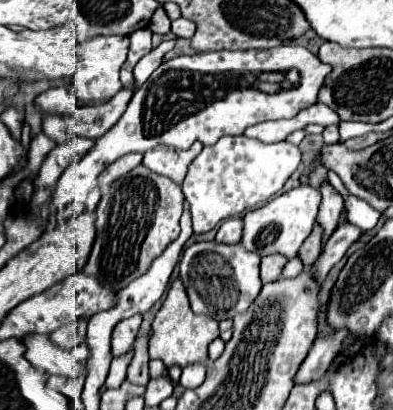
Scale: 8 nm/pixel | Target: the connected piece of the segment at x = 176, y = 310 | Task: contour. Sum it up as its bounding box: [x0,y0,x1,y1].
[149,279,219,367]

